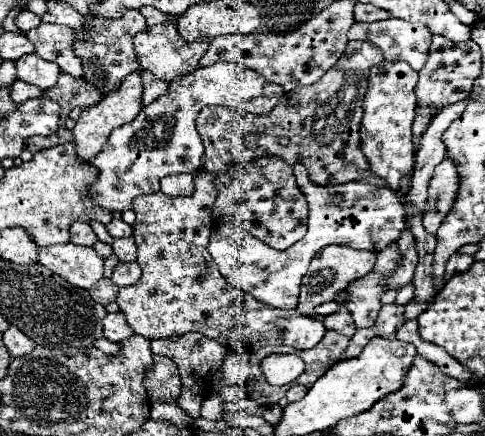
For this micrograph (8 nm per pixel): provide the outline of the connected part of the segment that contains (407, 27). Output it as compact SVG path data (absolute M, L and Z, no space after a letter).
M389 18L389 20L379 20L379 22L355 22L351 26L351 30L347 32L347 36L349 36L349 40L369 40L383 50L387 62L405 60L415 70L421 70L423 64L427 62L431 38L433 38L433 34L429 32L429 28L423 22L407 22L407 20L399 20L399 18Z

